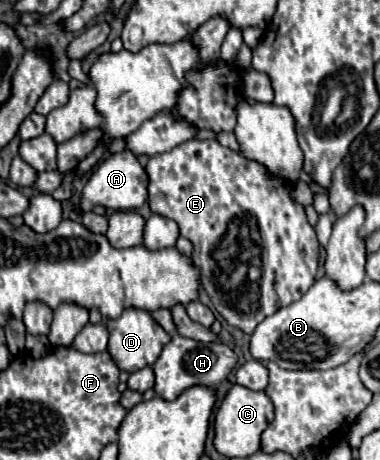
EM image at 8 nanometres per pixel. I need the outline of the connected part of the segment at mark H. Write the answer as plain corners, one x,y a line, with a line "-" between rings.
172,335
170,343
164,345
160,357
152,365
156,373
156,395
164,399
176,399
184,389
192,385
208,385
216,387
232,369
236,367
236,353
224,343
202,343
196,339

